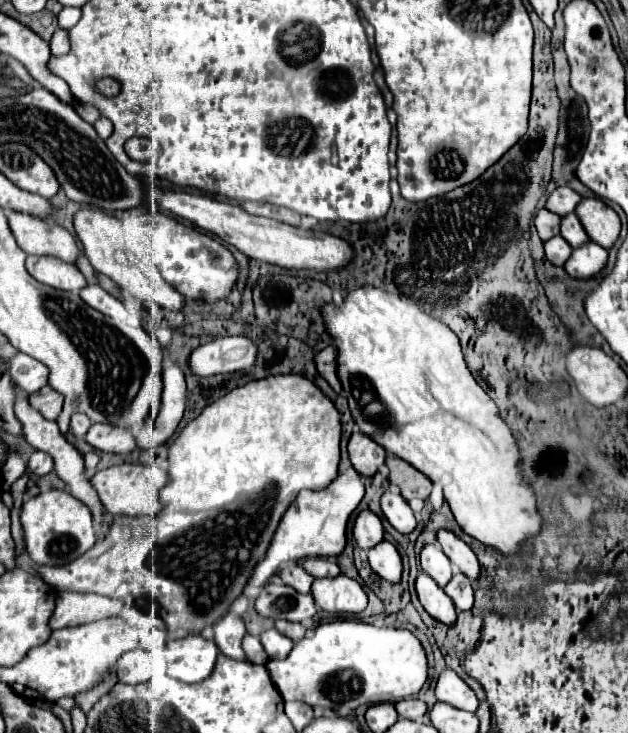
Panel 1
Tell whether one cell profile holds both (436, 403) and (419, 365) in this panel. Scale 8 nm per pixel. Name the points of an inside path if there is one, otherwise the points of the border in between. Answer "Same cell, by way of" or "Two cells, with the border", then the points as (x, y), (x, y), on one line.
Same cell, by way of (433, 408), (413, 396)

